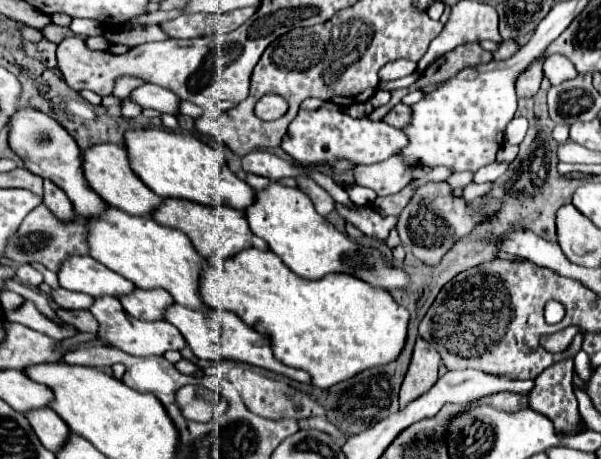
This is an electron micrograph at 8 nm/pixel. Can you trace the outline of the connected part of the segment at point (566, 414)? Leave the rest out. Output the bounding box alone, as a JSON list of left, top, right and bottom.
[528,359,584,437]

